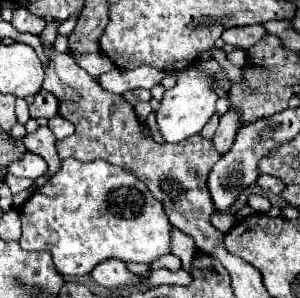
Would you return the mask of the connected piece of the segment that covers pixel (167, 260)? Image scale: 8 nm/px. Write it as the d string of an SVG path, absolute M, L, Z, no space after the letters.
M164 254L162 258L158 258L158 260L154 260L154 262L152 262L152 270L168 268L168 270L176 272L176 270L180 270L180 266L182 266L182 262L180 262L176 256L172 256L172 254Z

